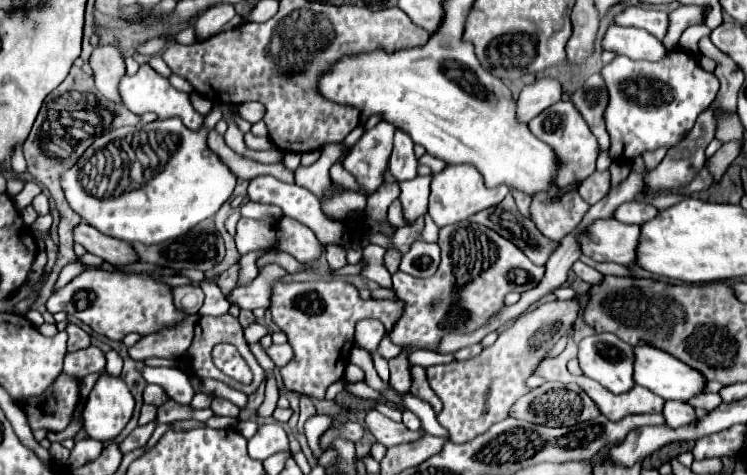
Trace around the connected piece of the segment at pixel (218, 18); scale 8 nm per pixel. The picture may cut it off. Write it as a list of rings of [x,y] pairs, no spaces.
[[[215,6],[215,10],[207,10],[207,14],[201,14],[197,22],[193,24],[195,28],[195,38],[197,42],[205,42],[207,38],[219,34],[227,22],[235,18],[235,8],[233,6]]]

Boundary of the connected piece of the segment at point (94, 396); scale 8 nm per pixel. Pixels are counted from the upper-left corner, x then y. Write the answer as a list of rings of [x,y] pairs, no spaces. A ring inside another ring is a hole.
[[[107,372],[99,376],[89,398],[83,406],[83,430],[89,438],[109,442],[121,434],[131,420],[135,400],[121,378],[113,378]]]

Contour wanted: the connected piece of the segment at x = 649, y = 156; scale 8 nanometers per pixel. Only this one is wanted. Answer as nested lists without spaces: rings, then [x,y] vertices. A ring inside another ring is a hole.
[[[659,148],[659,150],[653,150],[653,152],[643,152],[645,166],[649,166],[649,168],[655,168],[655,166],[657,166],[657,164],[663,160],[665,152],[667,152],[667,148]]]

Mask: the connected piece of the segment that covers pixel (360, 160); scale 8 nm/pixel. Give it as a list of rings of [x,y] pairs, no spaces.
[[[381,120],[361,136],[343,160],[343,168],[349,170],[367,192],[383,184],[383,170],[387,168],[393,148],[393,130],[395,126],[391,122]]]

